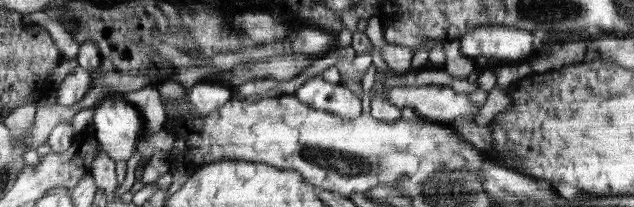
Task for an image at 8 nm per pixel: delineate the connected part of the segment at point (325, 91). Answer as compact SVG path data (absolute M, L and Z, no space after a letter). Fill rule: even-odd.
M321 77L301 85L293 95L312 109L319 109L341 118L357 119L362 115L362 101L346 86L329 83Z

